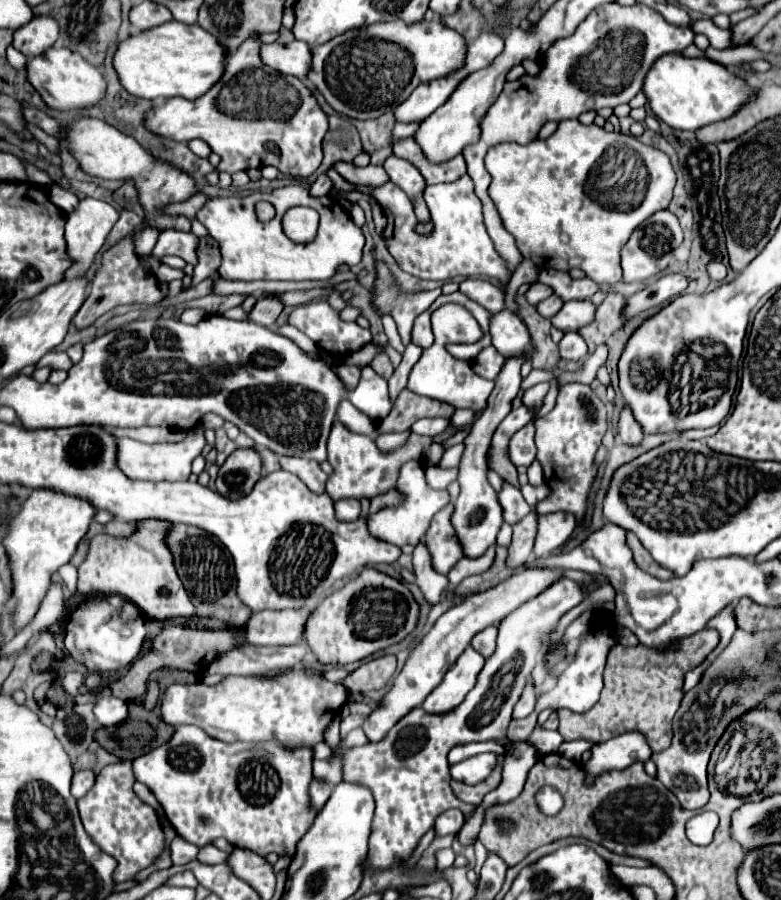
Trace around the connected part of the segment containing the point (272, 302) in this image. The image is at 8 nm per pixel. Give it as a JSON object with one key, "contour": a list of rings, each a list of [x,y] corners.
{"contour":[[[258,296],[258,302],[256,302],[250,316],[256,324],[262,324],[262,326],[270,328],[270,326],[276,324],[282,310],[284,310],[284,304],[280,302],[280,298],[276,298],[276,296]]]}

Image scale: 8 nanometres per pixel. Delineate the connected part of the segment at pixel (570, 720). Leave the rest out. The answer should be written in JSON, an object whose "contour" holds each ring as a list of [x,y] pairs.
{"contour":[[[700,630],[688,640],[678,640],[672,648],[656,650],[644,644],[622,646],[614,644],[608,652],[608,662],[604,670],[604,690],[600,700],[582,714],[572,710],[558,710],[560,734],[564,740],[588,740],[590,744],[600,744],[612,736],[638,730],[646,736],[652,752],[668,748],[672,742],[672,718],[684,698],[684,674],[706,656],[706,636],[718,636],[716,630]]]}

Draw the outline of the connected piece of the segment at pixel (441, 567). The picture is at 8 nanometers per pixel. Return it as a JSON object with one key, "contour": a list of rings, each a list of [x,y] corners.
{"contour":[[[452,504],[442,508],[434,518],[432,524],[424,536],[430,552],[432,552],[432,564],[434,570],[440,574],[448,574],[448,570],[464,558],[464,550],[460,548],[460,542],[454,536],[452,528]]]}

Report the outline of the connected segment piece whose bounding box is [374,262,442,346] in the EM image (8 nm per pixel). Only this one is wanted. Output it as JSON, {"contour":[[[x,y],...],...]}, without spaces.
{"contour":[[[378,262],[376,270],[378,270],[378,286],[374,290],[376,306],[380,308],[380,314],[390,314],[396,320],[402,344],[408,346],[414,318],[420,316],[424,310],[428,310],[430,304],[442,294],[442,290],[436,288],[430,292],[418,292],[418,294],[404,296],[402,292],[398,292],[386,264]]]}

